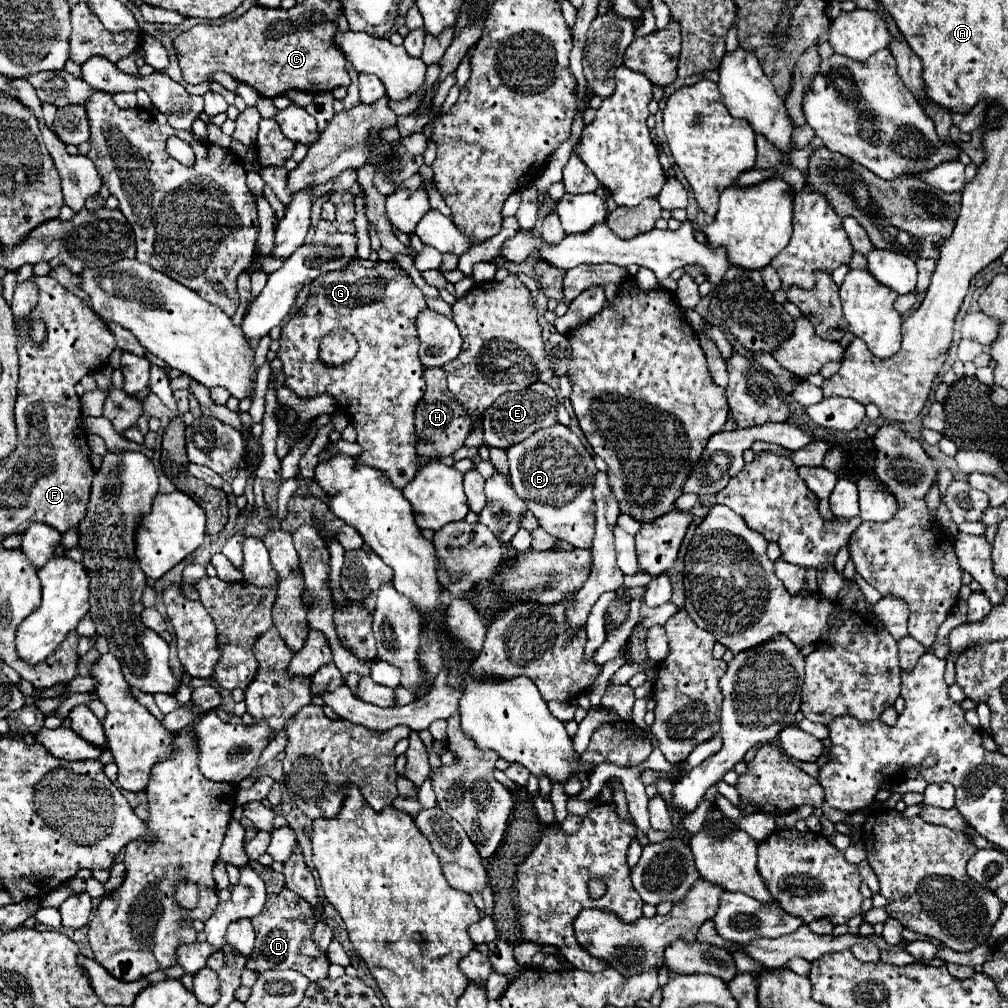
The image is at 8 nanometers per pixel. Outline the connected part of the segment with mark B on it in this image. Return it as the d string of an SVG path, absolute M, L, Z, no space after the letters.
M563 424L541 428L521 444L511 446L507 458L513 488L535 514L539 526L575 548L591 548L591 540L595 537L593 476L597 474L597 468L577 434Z

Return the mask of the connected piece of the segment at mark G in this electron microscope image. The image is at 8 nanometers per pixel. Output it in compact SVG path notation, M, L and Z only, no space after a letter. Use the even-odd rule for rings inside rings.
M351 262L347 268L339 272L329 272L317 278L311 284L311 296L307 304L293 316L281 332L277 358L283 362L285 372L285 386L291 388L299 398L313 398L317 394L333 394L341 412L349 416L357 430L357 442L363 446L363 454L359 456L361 462L385 472L393 486L403 488L413 480L417 474L417 452L415 452L415 426L413 426L413 412L417 402L425 392L423 380L423 364L419 362L419 340L415 330L417 314L427 308L425 296L413 284L413 280L397 268L393 262L375 262L375 268L365 268L357 262ZM333 328L349 330L357 342L359 352L351 362L343 366L325 366L319 356L319 342L323 334L331 332Z

